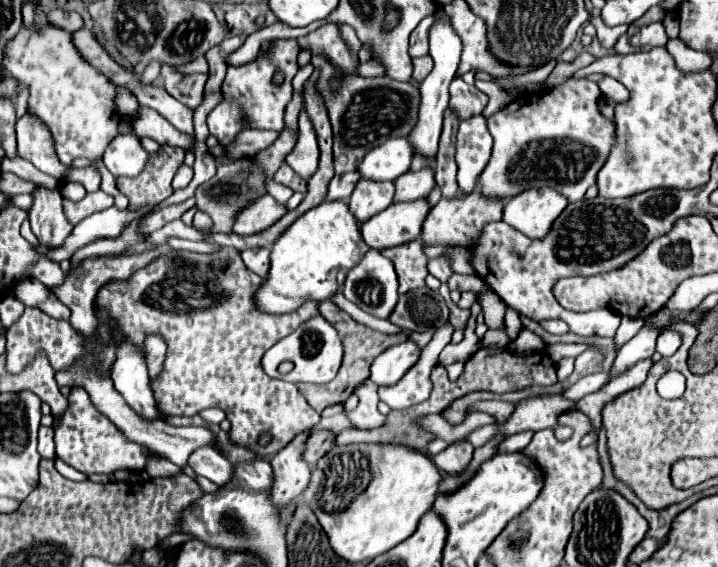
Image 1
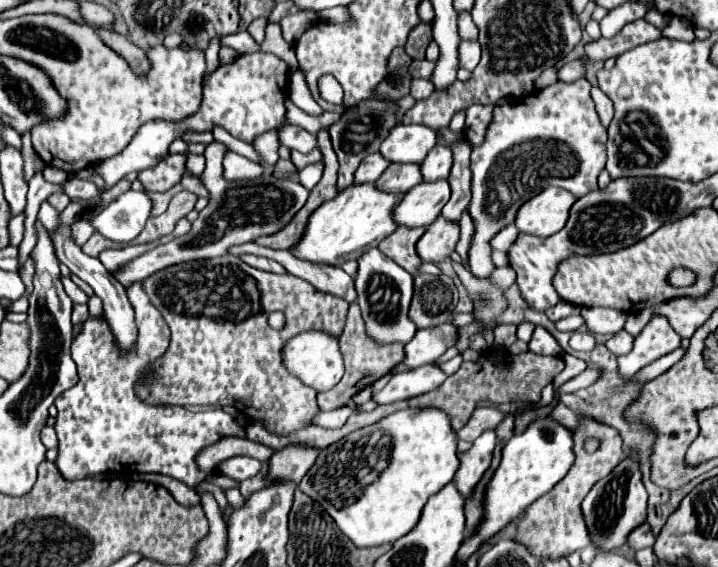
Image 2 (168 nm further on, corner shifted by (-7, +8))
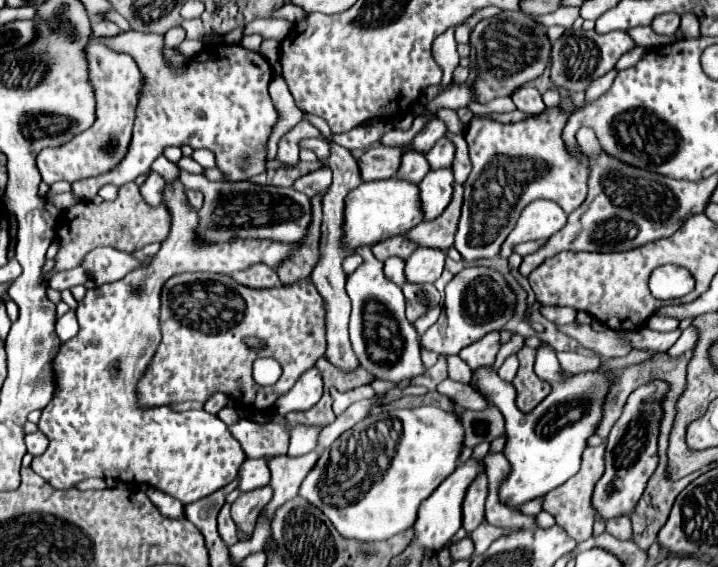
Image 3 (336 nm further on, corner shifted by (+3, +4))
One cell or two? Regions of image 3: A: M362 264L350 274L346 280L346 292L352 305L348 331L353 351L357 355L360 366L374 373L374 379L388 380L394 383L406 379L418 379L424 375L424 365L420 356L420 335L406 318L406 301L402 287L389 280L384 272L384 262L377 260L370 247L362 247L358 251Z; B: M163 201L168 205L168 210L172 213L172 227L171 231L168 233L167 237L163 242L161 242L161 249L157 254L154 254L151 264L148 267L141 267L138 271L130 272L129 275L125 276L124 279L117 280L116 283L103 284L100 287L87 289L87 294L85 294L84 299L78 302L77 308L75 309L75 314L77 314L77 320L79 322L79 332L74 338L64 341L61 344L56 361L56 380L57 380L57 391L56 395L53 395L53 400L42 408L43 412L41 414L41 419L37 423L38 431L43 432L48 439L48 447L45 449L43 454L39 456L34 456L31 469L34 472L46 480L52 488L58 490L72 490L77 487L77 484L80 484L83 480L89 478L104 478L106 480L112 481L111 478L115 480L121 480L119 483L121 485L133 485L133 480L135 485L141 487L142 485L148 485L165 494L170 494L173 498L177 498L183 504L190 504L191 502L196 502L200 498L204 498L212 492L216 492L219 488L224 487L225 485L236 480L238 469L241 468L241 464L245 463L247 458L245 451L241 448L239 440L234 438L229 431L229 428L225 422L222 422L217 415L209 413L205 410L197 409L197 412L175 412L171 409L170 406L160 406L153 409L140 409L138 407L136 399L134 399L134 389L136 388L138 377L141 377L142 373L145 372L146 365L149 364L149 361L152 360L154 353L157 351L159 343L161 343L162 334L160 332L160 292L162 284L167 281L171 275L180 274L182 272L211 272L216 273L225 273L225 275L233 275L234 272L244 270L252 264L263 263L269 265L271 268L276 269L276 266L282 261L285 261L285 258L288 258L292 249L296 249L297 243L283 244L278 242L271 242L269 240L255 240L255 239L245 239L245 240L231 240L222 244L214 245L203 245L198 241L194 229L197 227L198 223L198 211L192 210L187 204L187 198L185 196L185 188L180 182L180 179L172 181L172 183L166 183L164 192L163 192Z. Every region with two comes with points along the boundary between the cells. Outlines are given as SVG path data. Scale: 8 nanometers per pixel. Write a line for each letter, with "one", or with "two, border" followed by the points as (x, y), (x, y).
A: one
B: one

